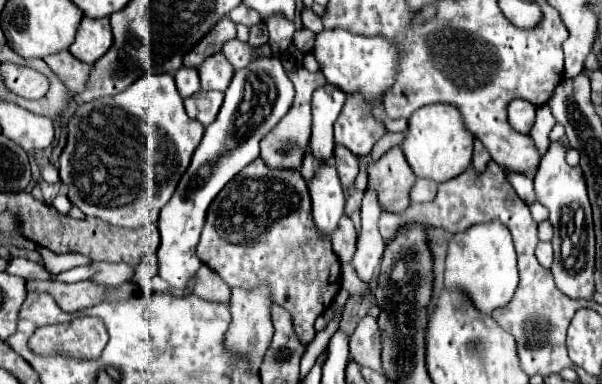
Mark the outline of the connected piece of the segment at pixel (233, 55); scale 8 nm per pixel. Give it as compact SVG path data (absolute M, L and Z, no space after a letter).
M233 39L233 41L227 41L223 45L221 53L229 59L229 63L235 69L245 69L251 61L255 61L255 57L271 55L271 47L267 43L267 45L261 45L261 49L251 49L251 47L247 47L247 43L243 43L239 39Z

